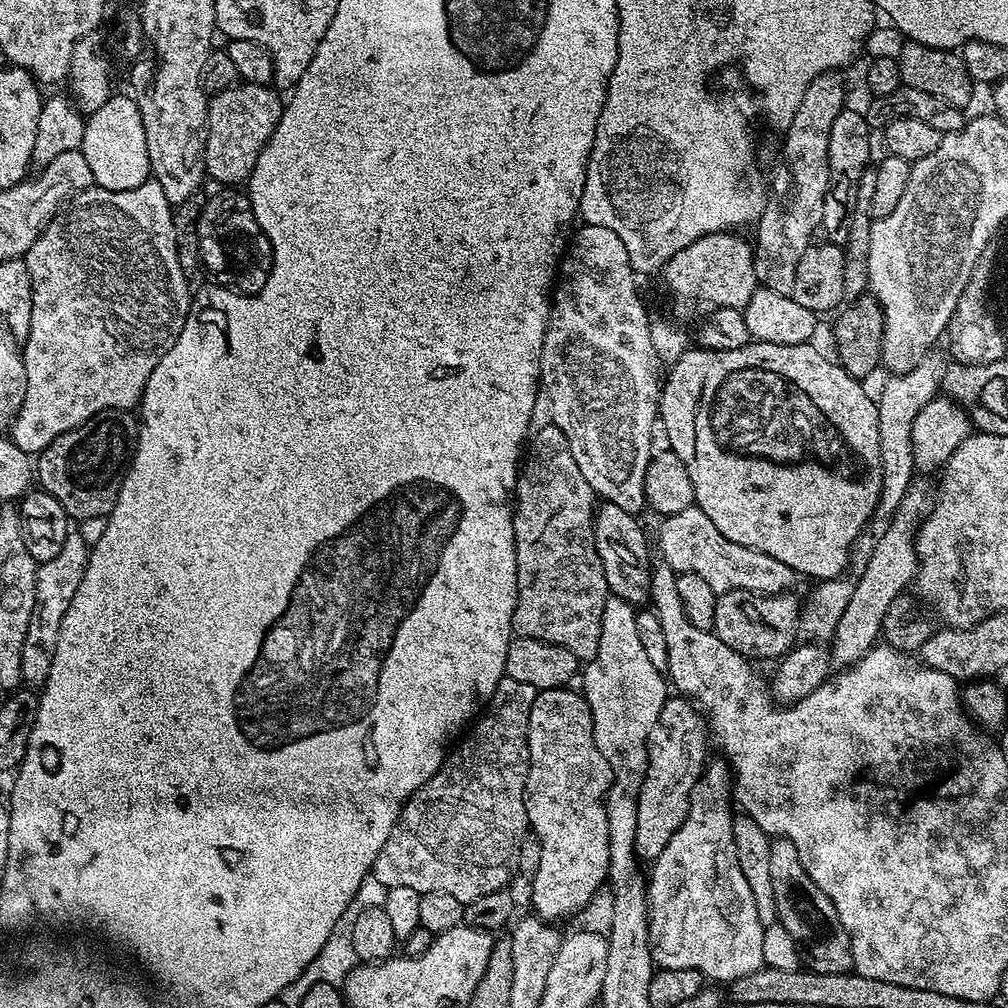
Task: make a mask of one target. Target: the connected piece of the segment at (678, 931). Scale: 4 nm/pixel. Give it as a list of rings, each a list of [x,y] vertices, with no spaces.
[[[709,759],[705,763],[704,773],[698,778],[698,782],[688,799],[688,813],[682,822],[682,826],[674,834],[674,838],[670,838],[670,842],[666,842],[666,850],[662,850],[662,854],[658,854],[658,858],[651,865],[652,876],[650,872],[646,880],[648,885],[648,941],[652,951],[652,963],[657,969],[698,970],[709,981],[720,982],[716,980],[725,980],[725,982],[731,982],[742,978],[742,974],[754,974],[754,970],[765,967],[762,950],[765,929],[758,918],[758,906],[754,906],[754,894],[750,894],[750,882],[746,882],[746,874],[742,874],[742,866],[738,866],[738,854],[736,853],[734,834],[732,833],[732,818],[734,815],[732,770],[727,759],[719,759]]]

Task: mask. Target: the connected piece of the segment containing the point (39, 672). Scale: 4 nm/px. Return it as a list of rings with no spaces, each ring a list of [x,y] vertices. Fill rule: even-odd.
[[[69,531],[62,550],[50,562],[39,565],[36,570],[36,601],[30,618],[30,630],[26,630],[26,642],[22,642],[22,681],[29,689],[43,689],[46,678],[50,674],[50,665],[54,663],[54,650],[58,650],[58,630],[62,630],[62,618],[66,618],[66,610],[74,599],[74,590],[82,586],[82,574],[86,574],[90,546],[80,536],[79,531]]]

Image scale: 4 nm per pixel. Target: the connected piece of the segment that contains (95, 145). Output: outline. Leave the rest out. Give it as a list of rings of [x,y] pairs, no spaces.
[[[114,94],[106,104],[92,112],[85,121],[80,151],[89,163],[93,183],[106,190],[132,190],[151,175],[149,148],[141,112],[131,96]]]

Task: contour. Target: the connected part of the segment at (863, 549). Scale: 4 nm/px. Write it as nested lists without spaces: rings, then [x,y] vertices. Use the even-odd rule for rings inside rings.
[[[921,362],[916,368],[900,375],[889,375],[884,389],[878,395],[878,442],[882,454],[882,490],[878,498],[878,506],[874,514],[864,524],[858,538],[852,543],[850,568],[859,574],[866,570],[866,562],[870,562],[870,554],[874,554],[874,546],[878,546],[878,538],[886,534],[902,498],[909,488],[913,487],[912,472],[914,473],[914,454],[912,453],[912,427],[914,418],[931,400],[937,399],[942,388],[942,372],[938,367]]]

